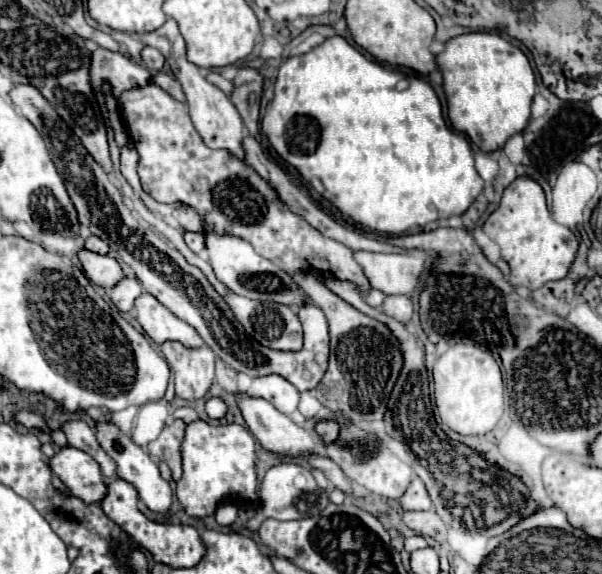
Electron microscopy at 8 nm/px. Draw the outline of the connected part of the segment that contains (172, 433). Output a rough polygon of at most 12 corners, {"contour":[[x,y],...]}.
{"contour":[[173,420],[147,452],[169,464],[173,480],[181,478],[185,422]]}

